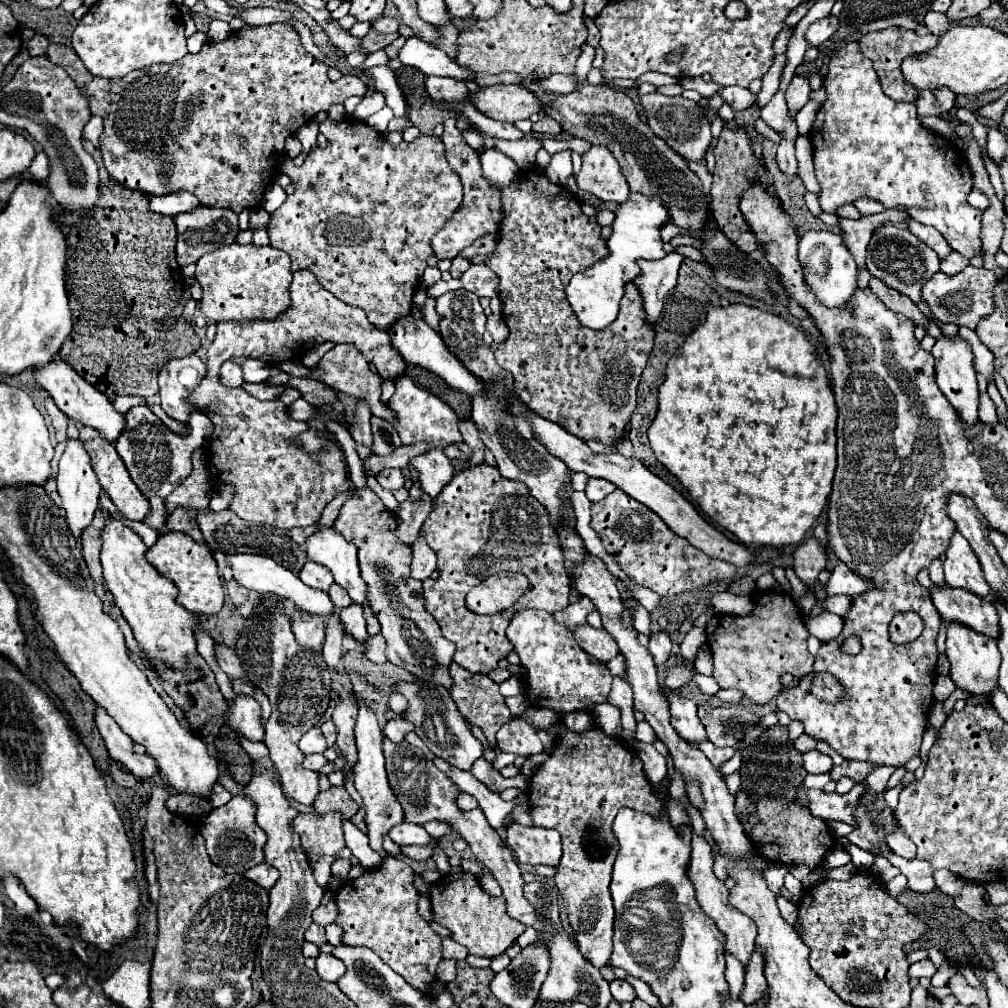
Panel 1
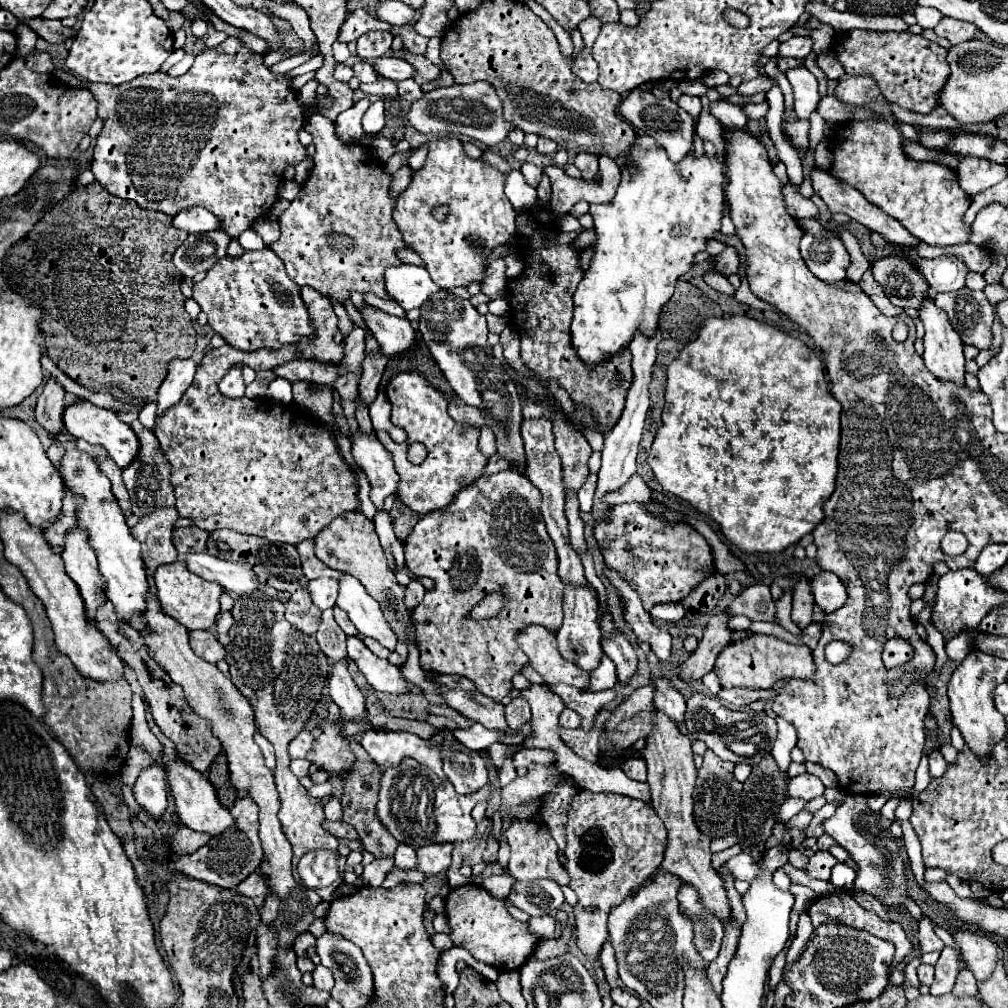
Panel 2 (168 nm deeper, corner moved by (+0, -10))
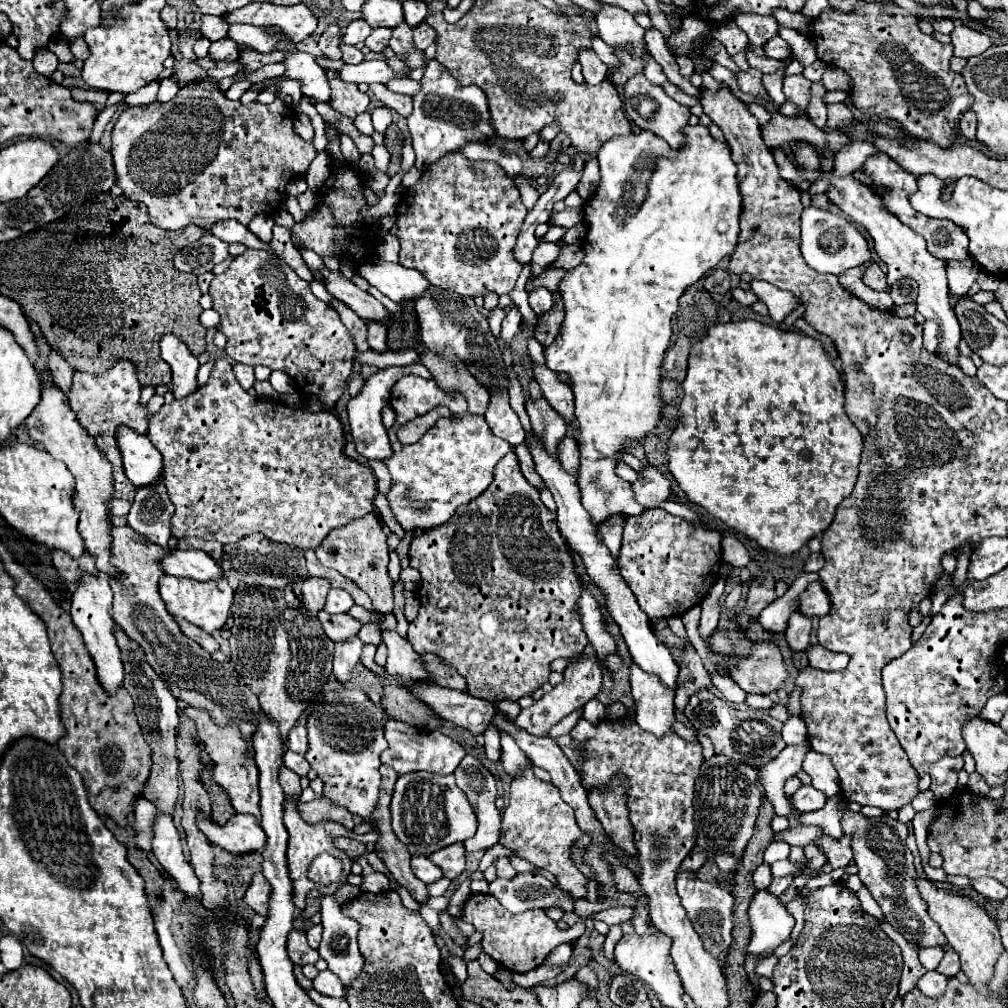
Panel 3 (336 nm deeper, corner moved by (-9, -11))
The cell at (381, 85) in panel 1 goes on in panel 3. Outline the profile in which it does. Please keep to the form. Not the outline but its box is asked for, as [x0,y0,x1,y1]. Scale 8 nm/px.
[339,44,363,64]

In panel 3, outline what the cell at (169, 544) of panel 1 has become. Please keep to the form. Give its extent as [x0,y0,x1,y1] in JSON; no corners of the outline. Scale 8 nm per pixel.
[159,574,233,634]

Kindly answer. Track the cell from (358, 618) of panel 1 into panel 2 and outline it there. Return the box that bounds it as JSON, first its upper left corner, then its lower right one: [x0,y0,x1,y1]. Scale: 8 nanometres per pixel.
[346,635,408,693]

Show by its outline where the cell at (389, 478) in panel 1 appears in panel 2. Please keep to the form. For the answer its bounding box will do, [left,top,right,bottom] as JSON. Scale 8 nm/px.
[352,433,398,509]

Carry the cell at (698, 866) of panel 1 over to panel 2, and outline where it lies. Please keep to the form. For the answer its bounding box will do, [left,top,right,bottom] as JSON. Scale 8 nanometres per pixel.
[644,711,730,923]

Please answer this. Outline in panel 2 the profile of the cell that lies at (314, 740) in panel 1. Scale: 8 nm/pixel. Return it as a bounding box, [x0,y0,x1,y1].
[288,731,314,759]

